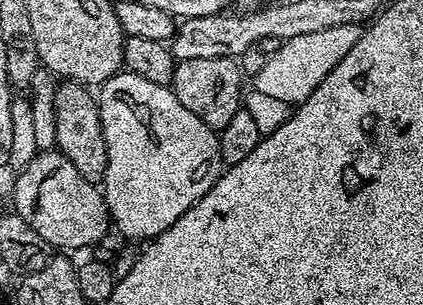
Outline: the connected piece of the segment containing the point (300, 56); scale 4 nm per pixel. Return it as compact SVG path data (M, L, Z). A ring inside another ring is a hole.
M359 24L336 25L332 29L320 29L317 33L304 33L300 37L281 40L276 53L273 53L264 64L264 69L252 77L253 90L265 93L276 101L284 101L291 105L302 103L312 97L312 89L340 65L340 61L360 41L363 28Z

